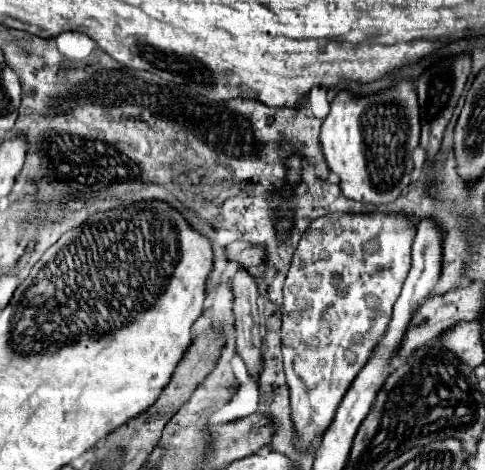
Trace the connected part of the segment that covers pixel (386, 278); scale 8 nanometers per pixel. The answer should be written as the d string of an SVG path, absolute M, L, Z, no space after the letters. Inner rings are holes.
M332 213L314 219L304 231L290 261L282 303L282 355L296 427L296 449L300 453L306 453L310 445L320 443L342 397L346 395L346 389L352 385L354 377L366 365L372 349L388 329L392 307L410 271L410 247L414 233L416 229L412 221L404 215L378 213Z

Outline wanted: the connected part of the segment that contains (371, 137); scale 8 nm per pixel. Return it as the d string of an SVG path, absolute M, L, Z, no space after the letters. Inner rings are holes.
M402 81L394 89L374 97L354 97L348 91L340 91L332 103L330 115L322 123L320 145L328 167L340 177L342 195L354 201L386 205L398 199L400 191L410 183L412 177L412 153L420 141L420 117L418 99L412 81Z

